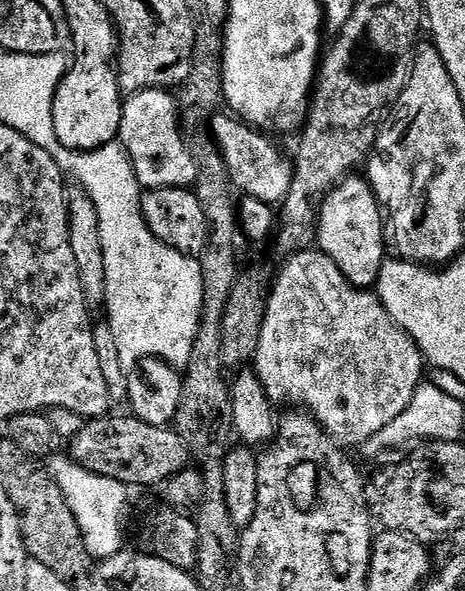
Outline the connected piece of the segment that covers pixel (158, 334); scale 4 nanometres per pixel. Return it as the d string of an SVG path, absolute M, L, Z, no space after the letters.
M114 140L103 146L103 154L99 154L99 158L79 158L79 162L75 162L75 170L79 170L79 175L74 177L74 181L86 191L96 206L97 220L100 222L100 248L104 254L106 276L105 313L109 318L117 362L123 372L129 372L145 358L160 358L174 368L183 370L189 362L193 340L202 318L201 264L198 257L182 254L180 250L159 242L147 226L141 225L141 202L137 194L135 198L139 181L135 169L131 167L131 159L127 154L119 154L119 145Z

